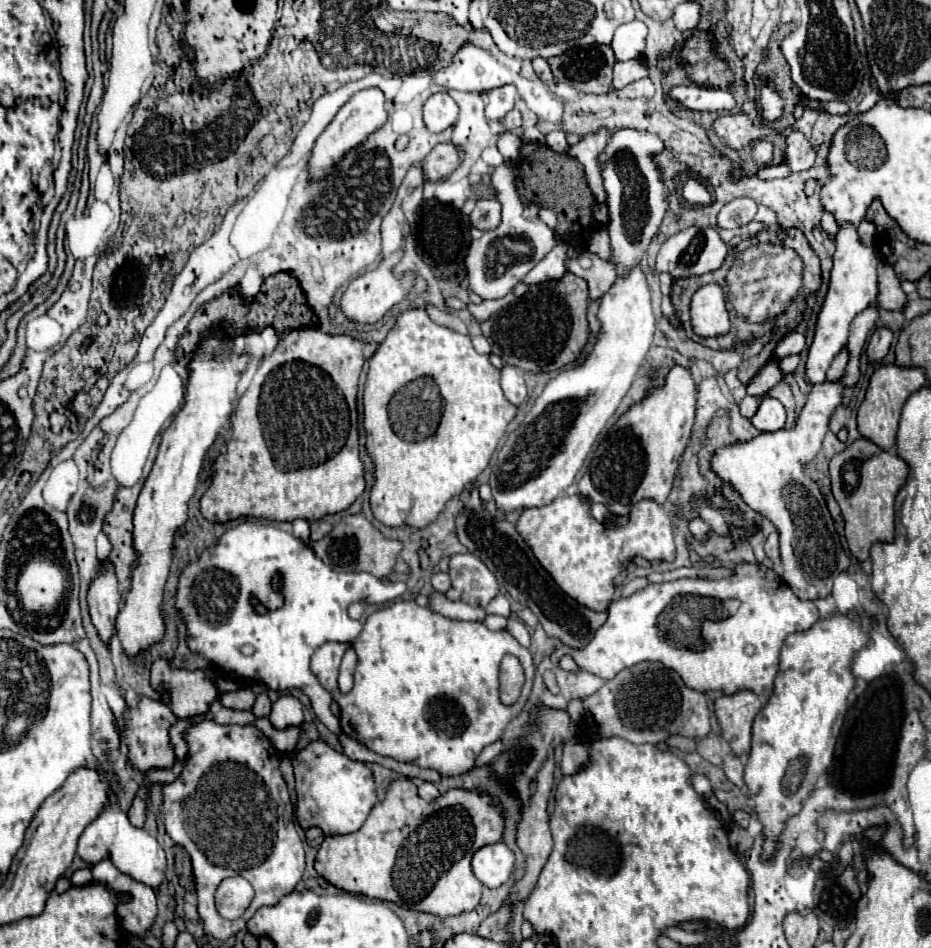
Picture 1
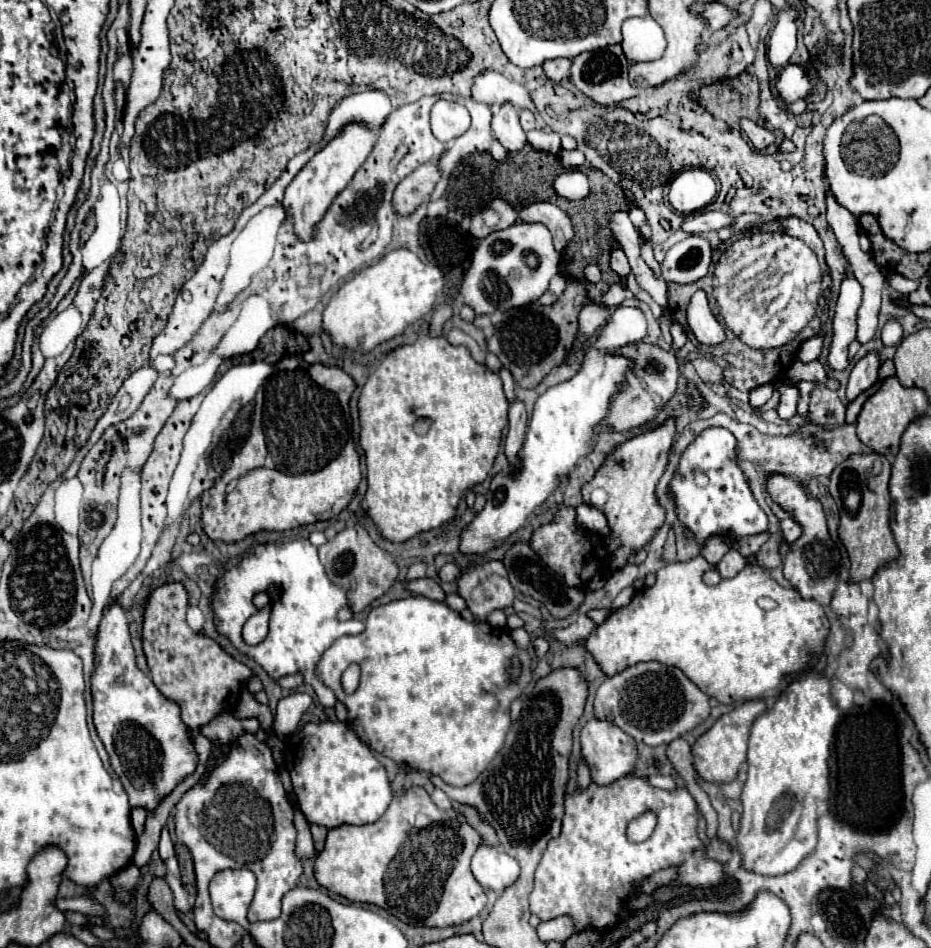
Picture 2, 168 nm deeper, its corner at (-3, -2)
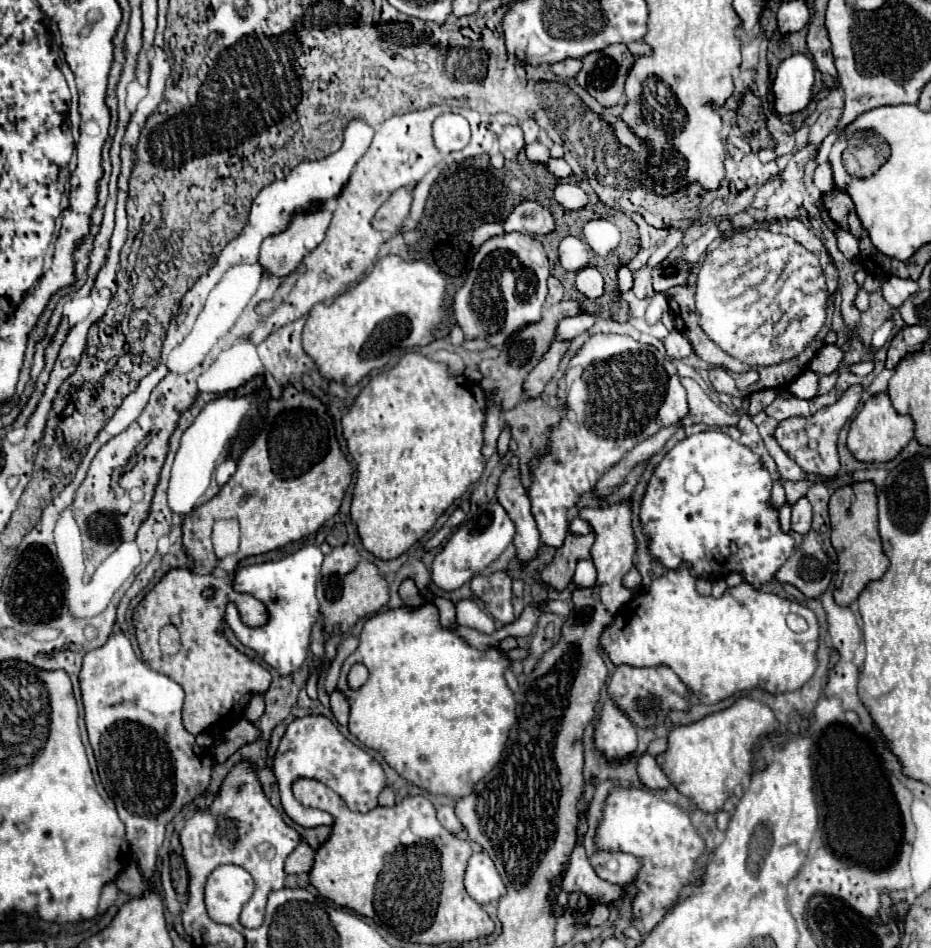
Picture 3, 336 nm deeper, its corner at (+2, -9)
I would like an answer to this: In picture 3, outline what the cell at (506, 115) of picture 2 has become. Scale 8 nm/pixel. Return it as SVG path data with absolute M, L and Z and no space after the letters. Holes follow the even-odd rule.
M508 125L504 127L504 131L498 135L498 143L500 143L500 153L506 159L516 159L518 151L524 147L524 137L522 137L522 129L518 125Z

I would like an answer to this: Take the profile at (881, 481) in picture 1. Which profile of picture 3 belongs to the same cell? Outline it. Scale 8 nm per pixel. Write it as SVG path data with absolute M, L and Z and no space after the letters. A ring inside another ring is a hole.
M860 481L838 487L830 497L830 523L832 547L838 553L838 577L834 599L838 605L850 605L870 581L880 579L890 567L890 559L886 557L878 535L876 485L872 481Z

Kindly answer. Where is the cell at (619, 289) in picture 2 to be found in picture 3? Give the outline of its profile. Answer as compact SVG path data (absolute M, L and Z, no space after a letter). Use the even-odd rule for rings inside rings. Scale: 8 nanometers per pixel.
M580 313L576 317L562 319L556 331L556 339L574 339L580 333L588 331L594 323L596 323L596 315L588 315L588 313Z

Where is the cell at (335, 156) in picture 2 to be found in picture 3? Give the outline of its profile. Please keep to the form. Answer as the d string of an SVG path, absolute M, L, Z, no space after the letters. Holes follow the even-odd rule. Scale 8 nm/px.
M322 201L318 207L310 207L304 211L298 211L290 217L288 227L276 235L270 235L264 239L262 247L260 247L260 263L264 267L264 271L270 271L274 275L288 275L296 269L296 265L300 265L300 261L322 243L324 233L328 229L332 221L332 209L330 209L330 201Z

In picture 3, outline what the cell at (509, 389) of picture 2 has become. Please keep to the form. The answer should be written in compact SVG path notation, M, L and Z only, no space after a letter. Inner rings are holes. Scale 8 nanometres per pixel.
M507 424L503 427L497 441L497 450L501 458L509 452L509 443L511 440L511 431Z

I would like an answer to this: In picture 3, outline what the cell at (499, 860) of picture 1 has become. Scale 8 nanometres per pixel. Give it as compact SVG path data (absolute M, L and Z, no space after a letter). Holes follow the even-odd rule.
M486 851L474 853L468 861L466 875L464 875L466 891L472 899L476 899L480 905L490 903L506 895L506 887L502 877L498 875L498 869L492 861L492 857Z

